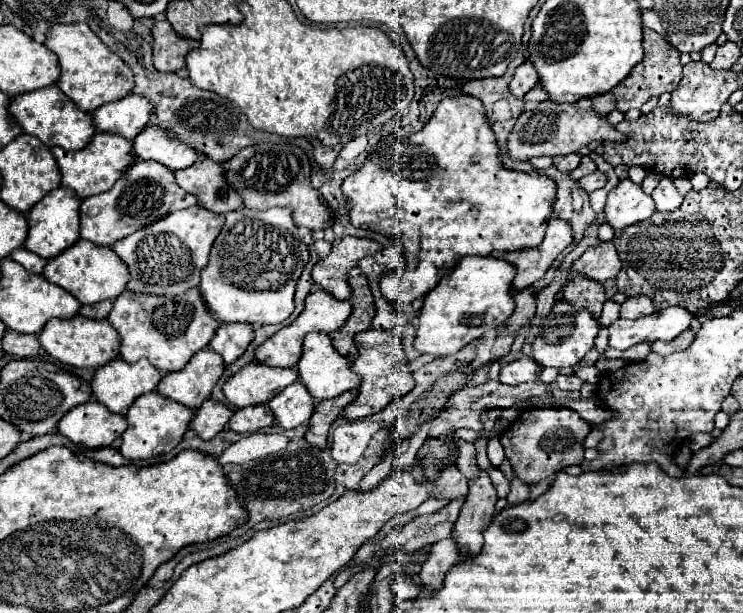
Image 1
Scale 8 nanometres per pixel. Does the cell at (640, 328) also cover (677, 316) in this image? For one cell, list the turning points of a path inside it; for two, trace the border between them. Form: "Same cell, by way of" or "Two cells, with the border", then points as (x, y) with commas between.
Same cell, by way of (658, 325)

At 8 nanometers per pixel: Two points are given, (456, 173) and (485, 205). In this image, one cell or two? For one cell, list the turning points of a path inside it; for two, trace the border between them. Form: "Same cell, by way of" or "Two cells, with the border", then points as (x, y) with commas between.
Same cell, by way of (471, 191)

